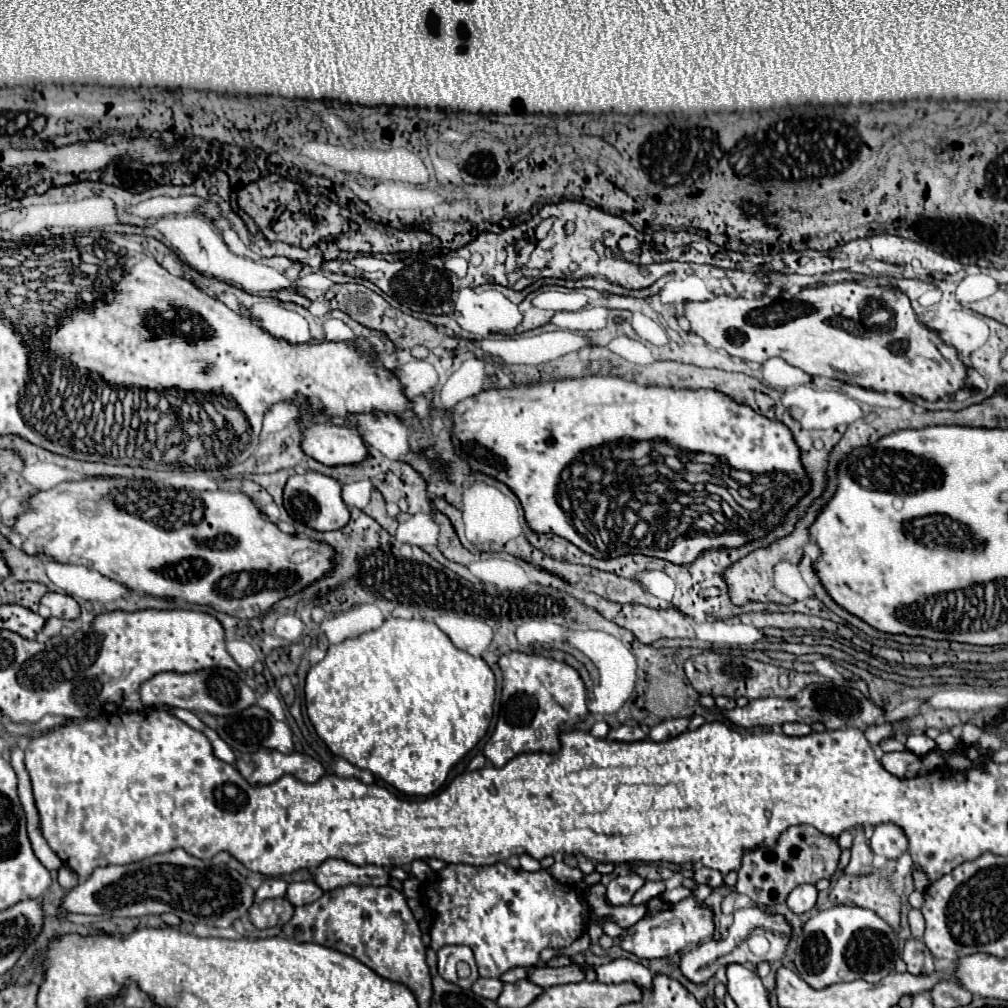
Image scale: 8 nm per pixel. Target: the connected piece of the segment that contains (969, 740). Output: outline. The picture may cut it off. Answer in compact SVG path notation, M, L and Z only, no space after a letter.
M966 722L966 724L962 726L960 740L964 742L964 746L974 746L974 744L978 744L980 734L982 734L986 728L988 728L988 726L976 726L976 724L972 724L972 722Z

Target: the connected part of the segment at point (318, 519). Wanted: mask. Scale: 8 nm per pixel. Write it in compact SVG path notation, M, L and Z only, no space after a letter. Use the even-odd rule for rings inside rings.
M306 472L306 474L294 474L288 478L284 486L284 508L288 516L312 530L328 532L328 530L340 530L350 520L348 506L342 502L342 484L330 476L318 474L318 472Z

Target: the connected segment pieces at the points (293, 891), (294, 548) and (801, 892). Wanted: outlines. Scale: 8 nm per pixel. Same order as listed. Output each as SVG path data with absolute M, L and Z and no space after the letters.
M290 882L286 898L292 906L304 906L322 896L322 890L314 882Z
M128 478L72 480L72 482L60 482L58 486L54 486L50 490L38 490L36 494L30 496L28 508L22 514L16 516L16 522L12 524L10 530L18 532L18 534L22 534L26 538L24 544L22 544L22 550L26 554L30 554L30 556L36 556L36 554L42 552L42 554L46 554L46 556L50 556L50 558L54 558L56 562L62 562L62 564L82 564L88 570L96 570L102 576L124 584L126 588L130 588L136 594L152 594L152 596L160 596L160 598L184 598L186 602L192 602L192 604L208 604L214 610L226 612L226 614L230 614L234 618L256 618L256 616L262 616L280 598L286 598L286 596L306 588L314 580L326 576L332 570L332 556L334 556L334 550L328 544L296 538L292 534L284 534L272 522L262 520L262 516L260 516L258 508L254 506L254 502L242 492L176 490L172 486L154 484L154 482L146 482L146 480L128 480Z
M802 884L802 886L796 886L788 900L786 900L786 906L794 912L794 914L802 914L802 912L808 912L814 908L816 904L816 896L818 896L818 890L816 886L812 884Z

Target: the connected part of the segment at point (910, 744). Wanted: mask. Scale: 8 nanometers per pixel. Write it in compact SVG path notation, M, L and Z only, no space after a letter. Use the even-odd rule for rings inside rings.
M908 734L908 740L906 740L906 748L918 756L930 752L936 748L936 742L932 738L928 738L926 734Z

